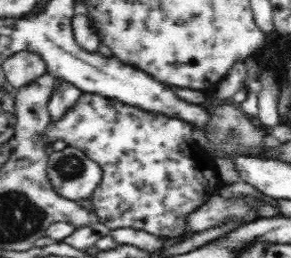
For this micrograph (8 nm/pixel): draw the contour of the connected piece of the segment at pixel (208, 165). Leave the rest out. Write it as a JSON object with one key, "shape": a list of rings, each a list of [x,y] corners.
{"shape":[[[82,92],[78,102],[68,110],[62,120],[56,126],[50,125],[44,143],[57,139],[84,150],[90,158],[102,166],[104,174],[102,183],[95,189],[90,200],[99,220],[108,224],[110,228],[132,226],[162,240],[190,234],[188,219],[192,213],[196,213],[202,205],[226,188],[213,168],[214,158],[210,157],[194,139],[193,129],[190,126],[182,121],[142,111],[122,101],[96,93]]]}

